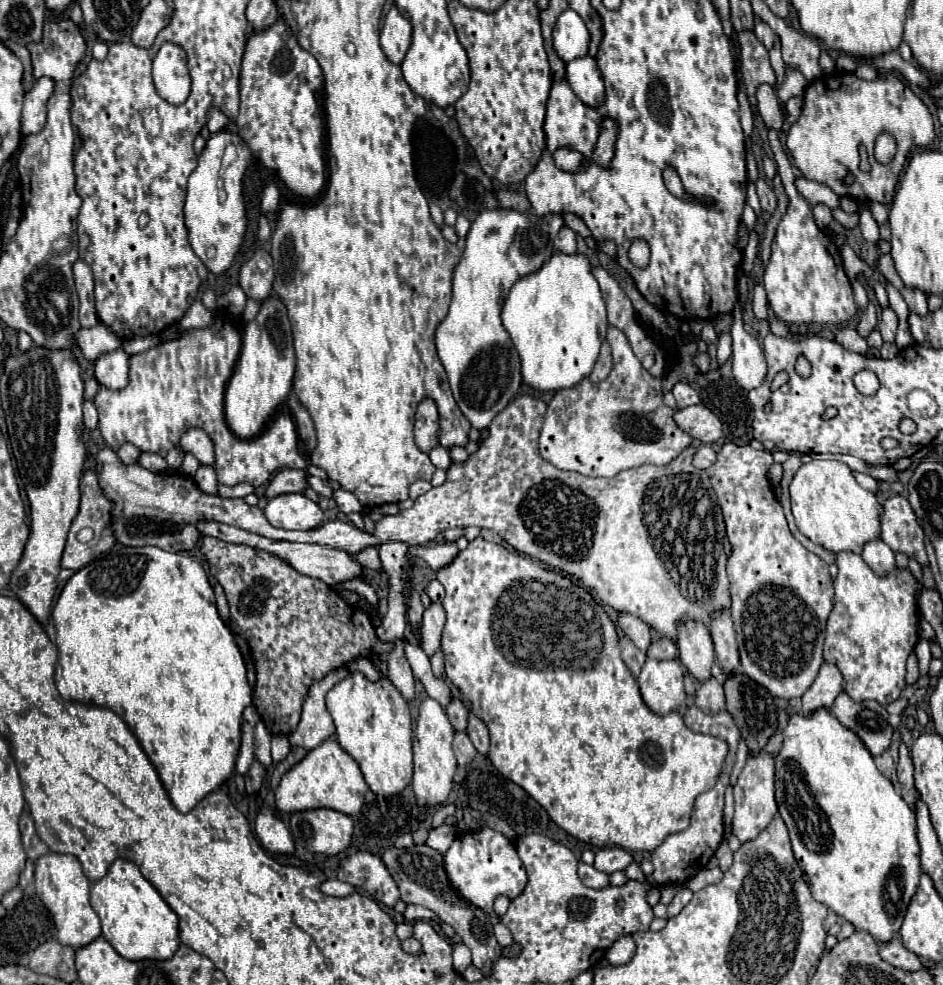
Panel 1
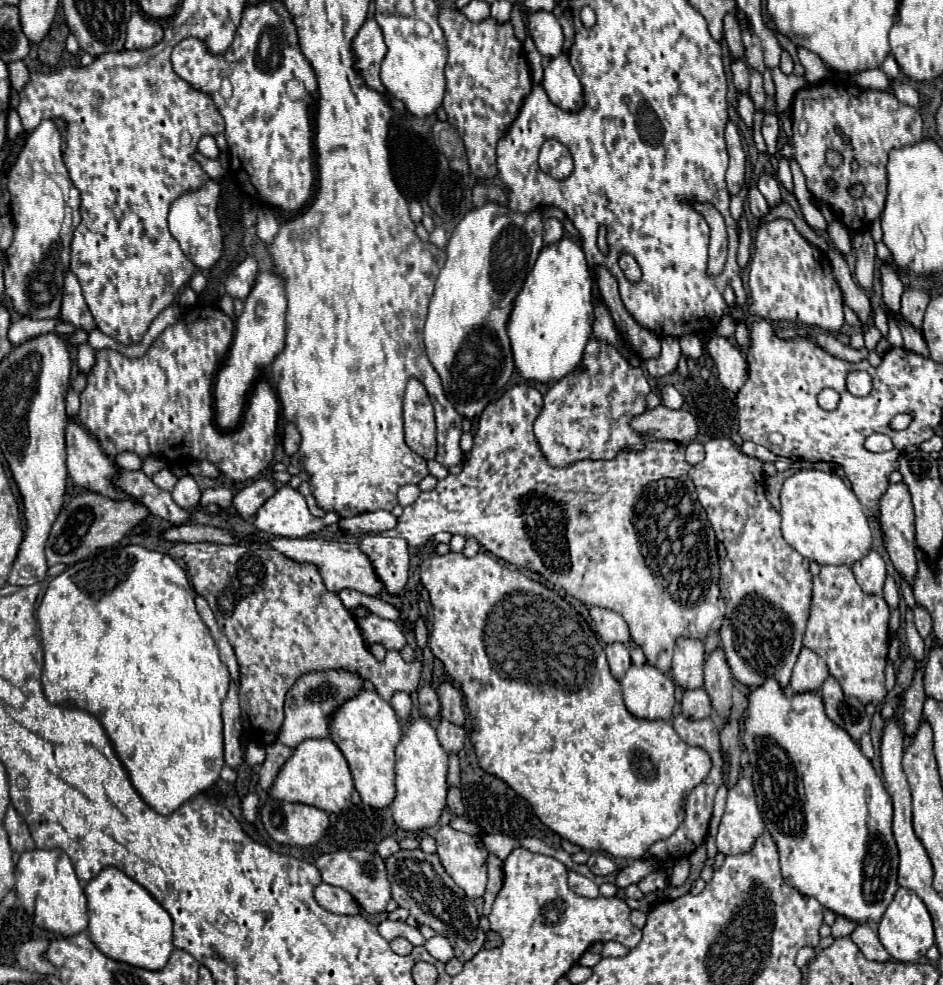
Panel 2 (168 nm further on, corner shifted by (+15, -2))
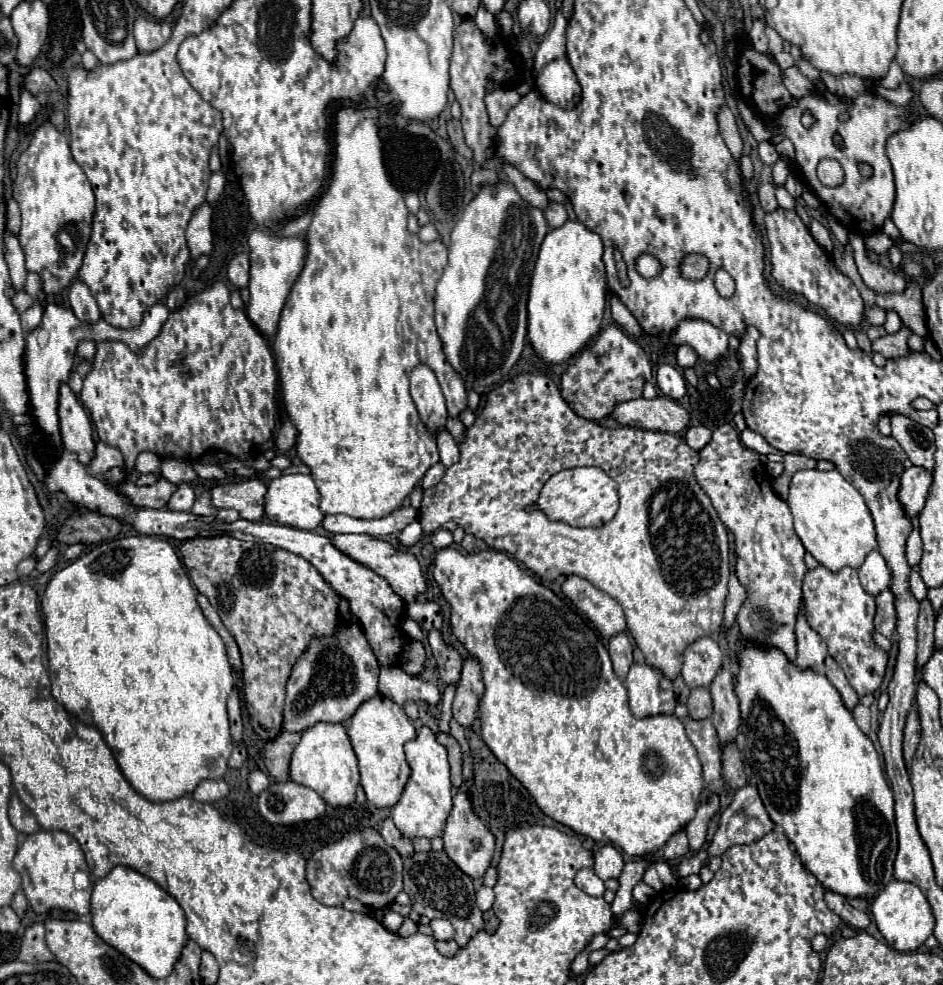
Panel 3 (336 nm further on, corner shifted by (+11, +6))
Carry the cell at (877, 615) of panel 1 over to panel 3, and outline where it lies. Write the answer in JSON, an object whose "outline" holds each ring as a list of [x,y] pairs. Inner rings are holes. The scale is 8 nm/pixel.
{"outline":[[[824,566],[808,570],[802,582],[802,590],[808,622],[826,640],[828,654],[840,664],[858,696],[872,694],[880,686],[888,664],[886,652],[878,648],[872,640],[876,598],[864,592],[858,580],[858,572],[854,568],[842,568],[836,574],[828,572],[828,568]]]}

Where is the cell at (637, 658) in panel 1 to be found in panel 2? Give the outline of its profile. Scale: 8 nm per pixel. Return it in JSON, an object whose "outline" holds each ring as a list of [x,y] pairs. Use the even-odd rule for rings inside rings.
{"outline":[[[606,644],[604,646],[604,652],[608,656],[608,664],[610,664],[610,670],[612,670],[612,676],[616,680],[622,680],[626,670],[630,668],[630,648],[626,644]]]}

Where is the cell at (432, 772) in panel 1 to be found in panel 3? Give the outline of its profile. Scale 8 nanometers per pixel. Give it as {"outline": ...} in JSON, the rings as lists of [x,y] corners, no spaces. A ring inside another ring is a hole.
{"outline":[[[430,728],[418,730],[418,736],[406,746],[406,760],[412,768],[412,776],[402,792],[402,798],[392,808],[392,820],[396,828],[406,838],[436,838],[442,836],[446,818],[452,810],[452,784],[450,784],[450,766],[446,760],[446,748],[436,742],[436,734]]]}

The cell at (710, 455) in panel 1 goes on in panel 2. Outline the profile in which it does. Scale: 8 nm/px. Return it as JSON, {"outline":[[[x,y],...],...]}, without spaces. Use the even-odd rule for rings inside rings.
{"outline":[[[690,442],[686,446],[686,462],[688,464],[698,464],[704,460],[704,446],[698,442]]]}

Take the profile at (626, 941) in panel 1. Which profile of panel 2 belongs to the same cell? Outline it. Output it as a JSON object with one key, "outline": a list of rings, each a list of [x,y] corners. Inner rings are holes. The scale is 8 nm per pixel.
{"outline":[[[604,942],[604,948],[602,948],[600,956],[602,956],[602,958],[606,958],[606,956],[626,956],[628,952],[630,952],[630,950],[628,950],[626,946],[618,944],[618,942]]]}

